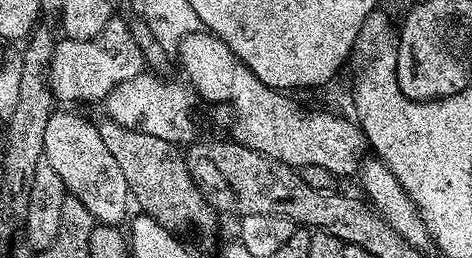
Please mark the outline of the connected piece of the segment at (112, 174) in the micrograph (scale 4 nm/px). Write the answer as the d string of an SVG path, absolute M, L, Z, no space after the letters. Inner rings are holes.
M53 112L46 123L43 160L48 161L54 171L58 171L65 190L71 196L82 199L86 211L90 211L90 215L94 215L99 224L125 224L129 216L128 201L130 205L126 175L122 175L122 167L118 167L114 155L110 155L102 143L102 135L95 124L91 125L86 118L76 113Z

